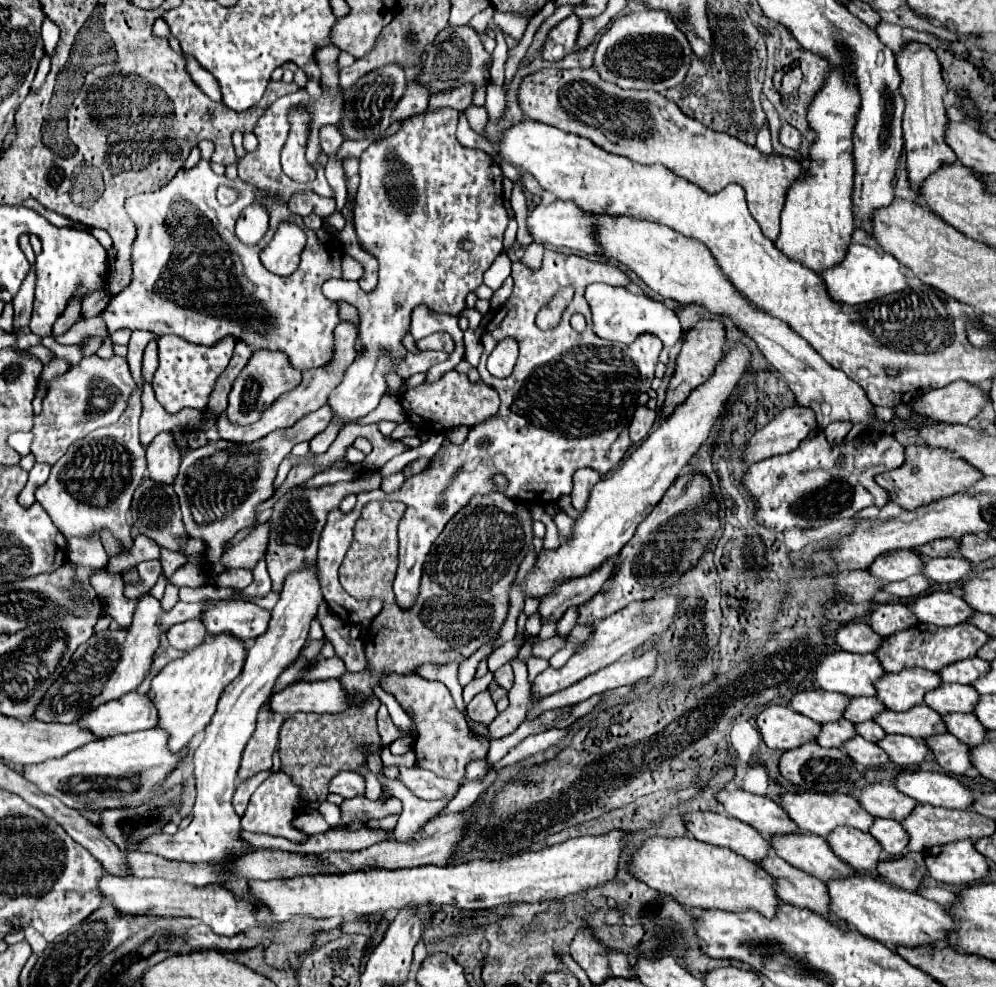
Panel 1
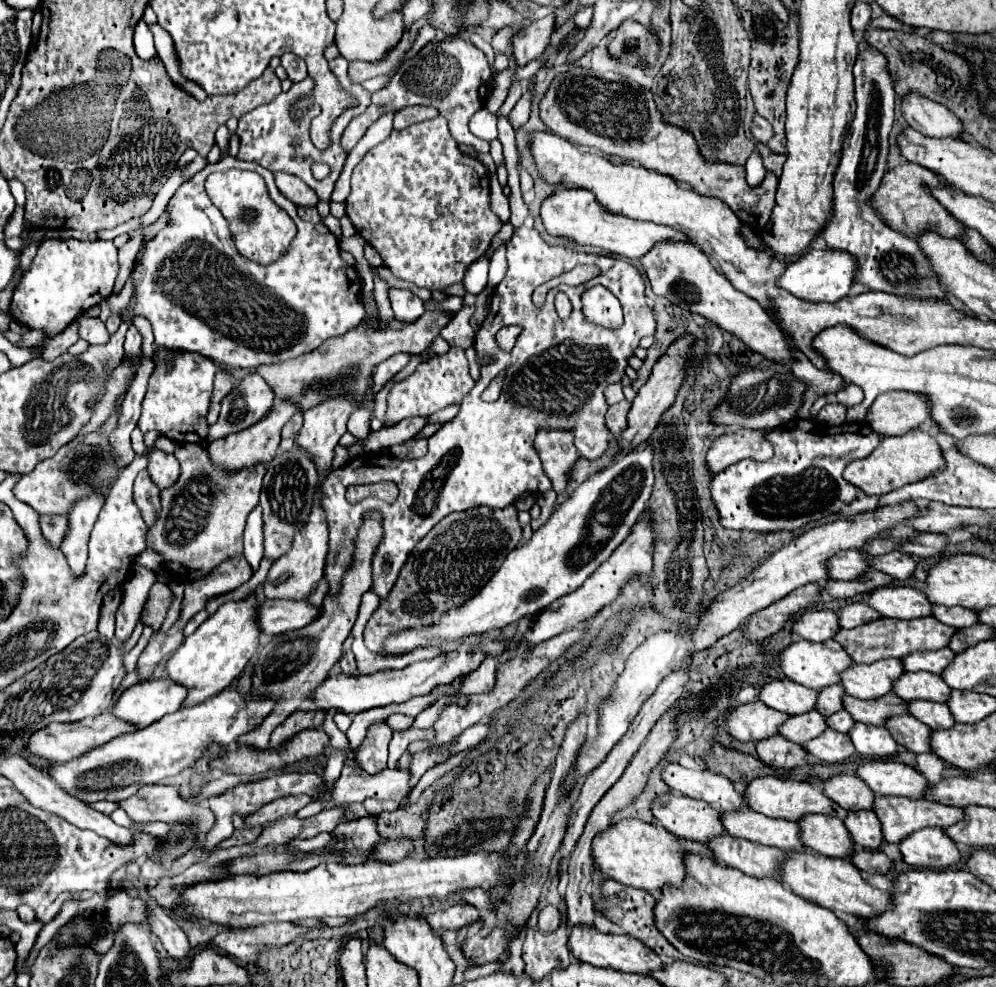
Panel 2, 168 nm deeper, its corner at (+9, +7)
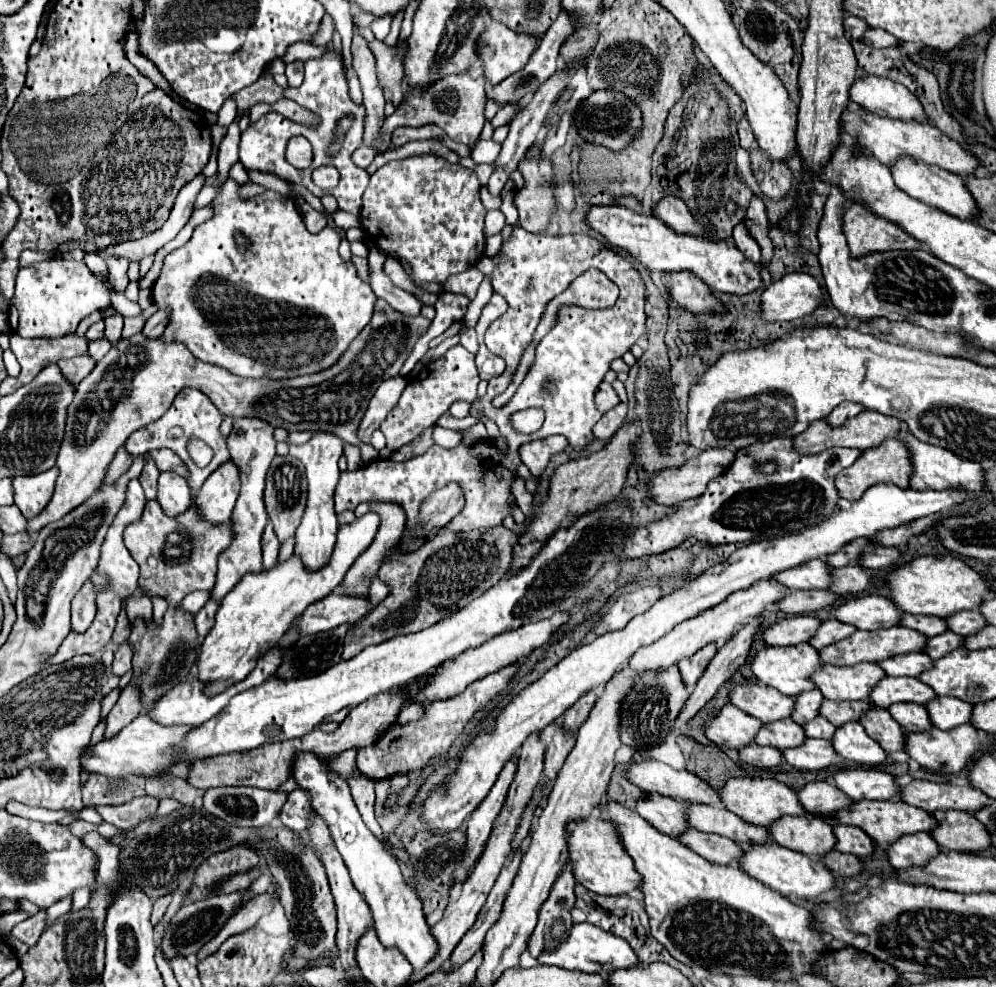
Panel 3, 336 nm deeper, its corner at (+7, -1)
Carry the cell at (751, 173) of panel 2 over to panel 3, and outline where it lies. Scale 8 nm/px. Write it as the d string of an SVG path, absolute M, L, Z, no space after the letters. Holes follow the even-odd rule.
M752 195L750 207L748 207L748 221L746 227L750 231L750 235L758 241L758 245L762 247L762 261L768 265L772 261L774 255L774 247L772 241L768 237L768 217L766 217L766 205L764 199L760 195Z

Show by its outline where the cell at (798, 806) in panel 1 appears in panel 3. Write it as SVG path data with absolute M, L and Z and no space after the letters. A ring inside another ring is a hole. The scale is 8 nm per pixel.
M760 777L728 779L720 797L728 811L736 813L738 817L742 817L744 821L748 821L752 825L768 827L778 817L784 817L784 815L808 815L806 809L802 809L802 803L798 801L798 793L792 787L788 787L776 779L760 779Z

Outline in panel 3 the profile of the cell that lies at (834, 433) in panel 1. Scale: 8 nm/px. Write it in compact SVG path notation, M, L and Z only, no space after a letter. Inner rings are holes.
M846 401L846 403L838 405L838 407L826 417L826 421L828 421L828 425L832 425L832 427L840 427L840 425L844 425L844 421L848 421L850 417L856 417L860 411L864 411L862 405Z

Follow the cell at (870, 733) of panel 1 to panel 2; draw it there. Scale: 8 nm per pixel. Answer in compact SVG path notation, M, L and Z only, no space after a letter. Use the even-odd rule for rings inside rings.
M838 711L838 713L830 715L830 717L826 717L826 725L828 725L830 729L834 729L834 731L848 733L848 729L854 725L854 721L852 721L852 717L848 717L848 713Z

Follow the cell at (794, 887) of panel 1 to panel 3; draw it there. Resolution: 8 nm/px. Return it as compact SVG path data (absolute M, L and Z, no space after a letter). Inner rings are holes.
M688 829L680 841L684 845L688 845L692 851L696 851L700 857L704 857L706 861L714 863L714 865L732 865L732 863L740 863L740 857L744 853L744 849L722 837L722 835L710 835L710 833L700 833L696 829Z

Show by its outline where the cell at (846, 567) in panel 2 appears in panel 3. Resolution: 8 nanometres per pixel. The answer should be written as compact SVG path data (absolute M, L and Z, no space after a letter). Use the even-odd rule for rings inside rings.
M812 559L774 575L774 579L790 589L826 589L830 587L830 569L824 559Z

